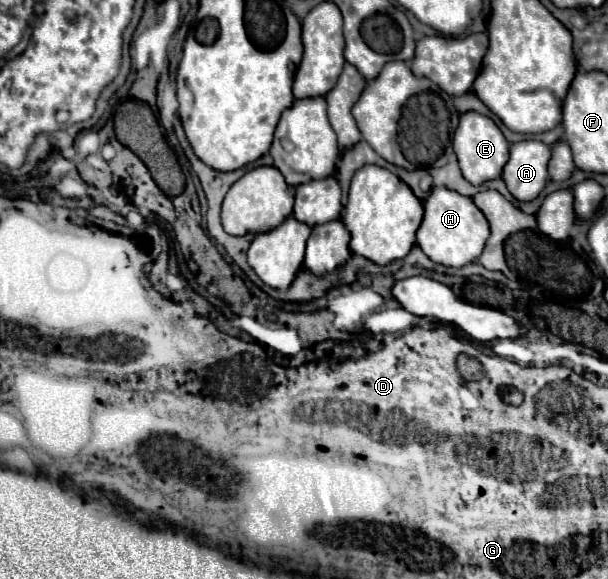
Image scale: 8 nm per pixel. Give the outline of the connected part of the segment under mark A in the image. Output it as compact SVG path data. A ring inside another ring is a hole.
M519 141L511 145L511 157L503 167L501 179L509 193L523 203L533 201L547 185L547 163L551 147L541 141Z

